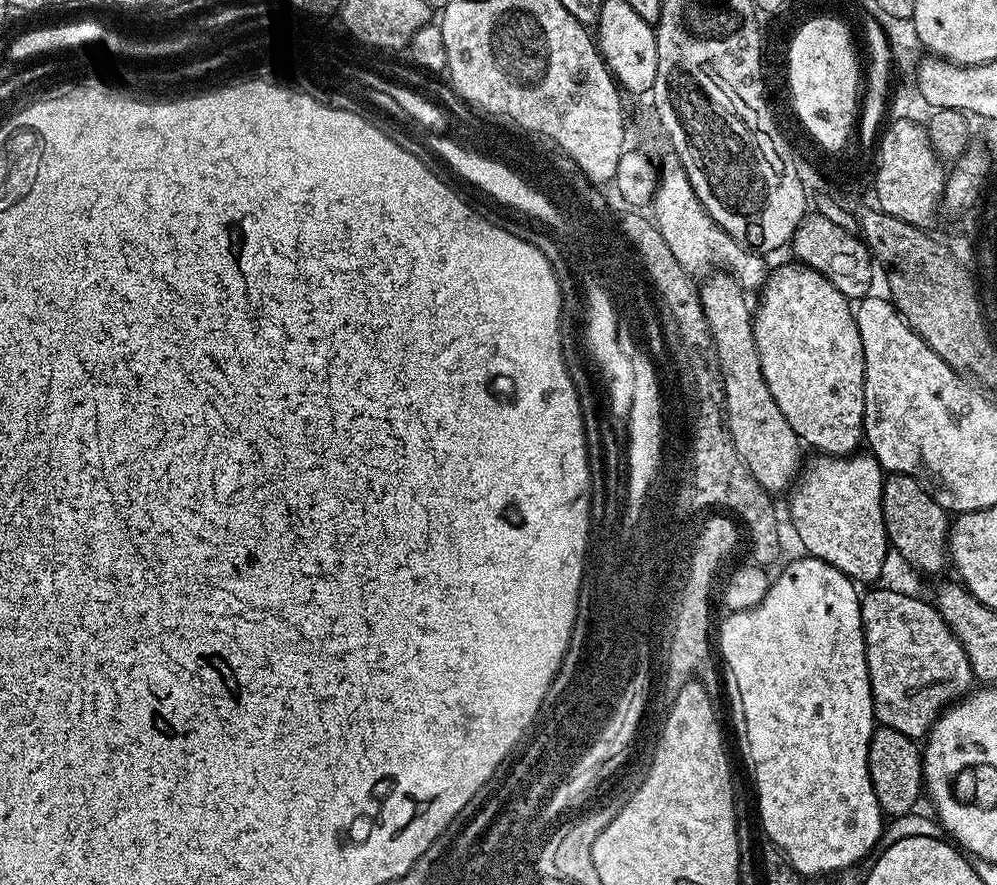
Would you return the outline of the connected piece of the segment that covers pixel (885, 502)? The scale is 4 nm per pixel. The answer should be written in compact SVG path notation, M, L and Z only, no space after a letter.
M901 472L889 475L882 490L882 518L886 526L889 545L909 564L928 576L936 576L950 564L948 555L948 530L950 513L933 498L916 476Z

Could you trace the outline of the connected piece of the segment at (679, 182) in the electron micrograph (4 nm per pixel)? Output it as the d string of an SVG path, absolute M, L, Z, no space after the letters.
M668 154L664 161L659 161L656 193L650 203L650 212L662 238L666 238L666 246L670 246L674 258L682 262L687 272L708 274L713 270L723 270L746 290L764 287L770 271L769 265L764 265L765 257L745 248L716 225L714 218L710 218L702 206L698 194L694 194L694 186L690 186L690 178L686 178L686 170L674 154Z

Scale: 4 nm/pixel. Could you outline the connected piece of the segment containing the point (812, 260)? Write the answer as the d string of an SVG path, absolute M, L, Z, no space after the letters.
M809 214L792 236L790 251L805 268L812 268L838 286L849 302L859 302L873 291L872 268L874 260L870 249L859 235L852 235L834 222L817 214Z

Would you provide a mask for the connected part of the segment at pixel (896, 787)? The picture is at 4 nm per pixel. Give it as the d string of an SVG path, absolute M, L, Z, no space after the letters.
M883 726L873 728L868 747L868 773L878 806L885 817L904 816L919 802L920 796L922 800L925 791L924 757L921 745L913 737Z

